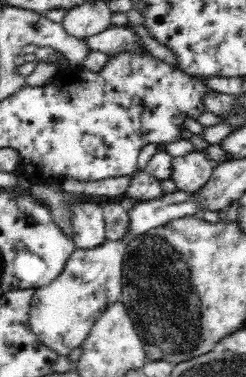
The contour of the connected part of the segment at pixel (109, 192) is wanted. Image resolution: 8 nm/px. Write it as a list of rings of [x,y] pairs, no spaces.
[[[132,175],[115,176],[97,181],[81,181],[75,178],[63,178],[58,181],[63,190],[72,194],[97,195],[116,198],[124,195],[129,187]]]

